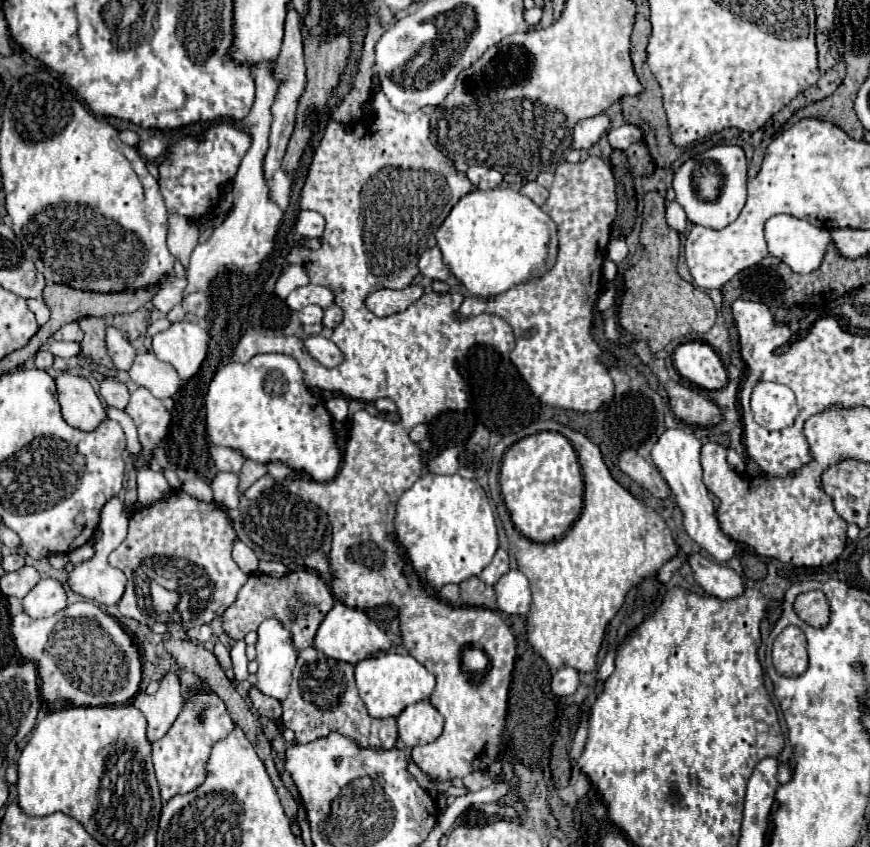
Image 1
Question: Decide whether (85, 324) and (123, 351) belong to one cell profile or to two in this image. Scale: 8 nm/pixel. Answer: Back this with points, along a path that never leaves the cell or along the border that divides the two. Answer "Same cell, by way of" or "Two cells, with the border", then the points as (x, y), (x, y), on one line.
Two cells, with the border (110, 323), (109, 327), (106, 329), (105, 342), (108, 350), (108, 355), (110, 355), (113, 364), (115, 365), (114, 371)

